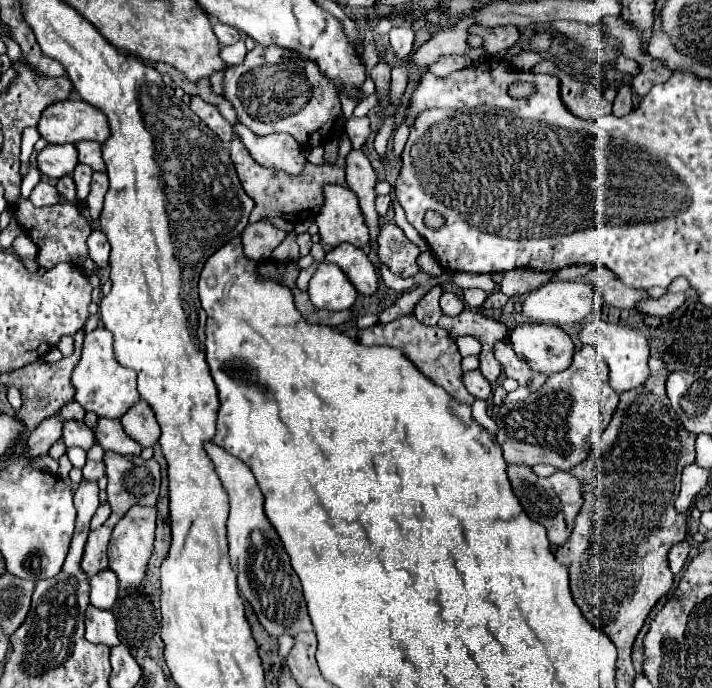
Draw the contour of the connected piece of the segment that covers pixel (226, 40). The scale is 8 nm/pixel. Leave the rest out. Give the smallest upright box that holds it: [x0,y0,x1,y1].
[214,22,240,46]

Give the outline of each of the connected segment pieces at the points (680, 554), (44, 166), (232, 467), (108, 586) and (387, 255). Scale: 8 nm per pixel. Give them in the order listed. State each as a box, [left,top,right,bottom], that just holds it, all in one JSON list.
[[668,540,690,574],[38,144,78,178],[204,442,312,636],[90,570,118,610],[378,222,420,278]]

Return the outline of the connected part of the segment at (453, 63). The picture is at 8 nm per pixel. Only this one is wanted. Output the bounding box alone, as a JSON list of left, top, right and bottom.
[430,56,472,76]

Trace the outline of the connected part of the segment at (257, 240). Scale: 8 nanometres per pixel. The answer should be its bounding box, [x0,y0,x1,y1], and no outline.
[242,222,288,262]

